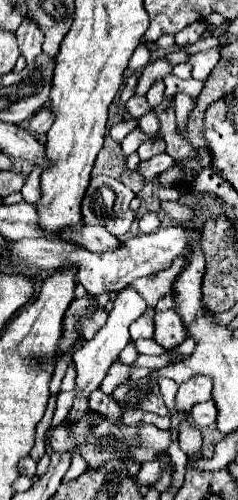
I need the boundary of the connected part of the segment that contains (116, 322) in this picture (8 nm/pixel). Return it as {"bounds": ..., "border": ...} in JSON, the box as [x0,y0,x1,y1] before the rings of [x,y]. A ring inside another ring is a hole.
{"bounds":[65,285,147,419],"border":[[[131,285],[125,287],[125,291],[117,293],[117,299],[113,303],[113,311],[107,317],[107,323],[95,333],[95,337],[91,341],[87,341],[81,349],[77,349],[77,353],[73,353],[73,363],[75,363],[75,369],[77,369],[77,377],[75,377],[77,397],[75,397],[75,401],[73,401],[73,405],[71,405],[71,409],[69,409],[69,413],[67,413],[65,419],[77,419],[77,415],[83,415],[85,411],[89,411],[89,395],[95,389],[99,389],[101,381],[107,375],[107,369],[119,357],[119,353],[123,351],[123,347],[131,341],[131,337],[129,337],[129,325],[143,315],[145,307],[147,307],[145,299]]]}

